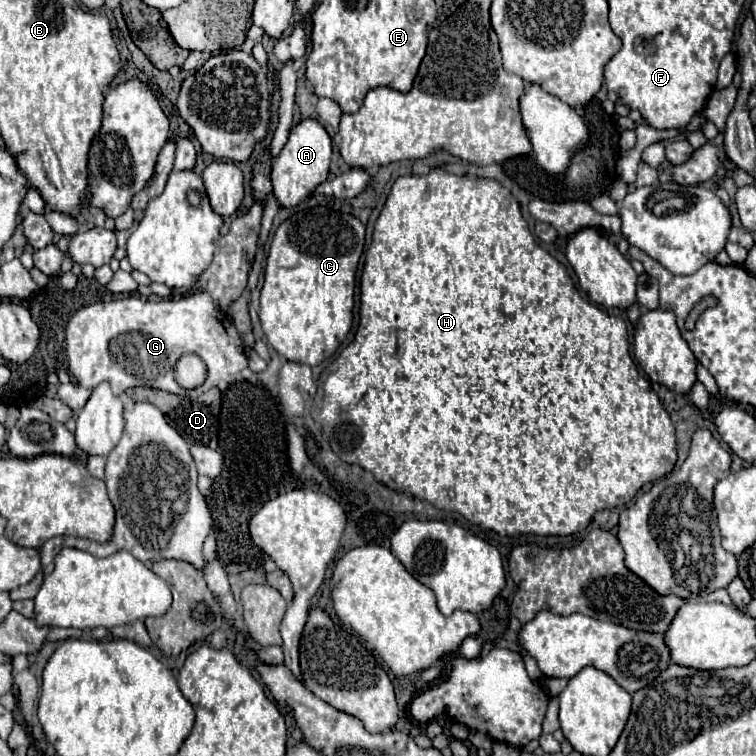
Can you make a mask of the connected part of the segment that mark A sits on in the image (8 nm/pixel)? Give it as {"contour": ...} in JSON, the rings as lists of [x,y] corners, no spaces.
{"contour":[[[306,117],[300,123],[296,123],[290,129],[288,143],[282,147],[272,167],[272,185],[274,185],[274,197],[278,199],[278,203],[282,207],[296,207],[300,201],[310,197],[316,185],[328,179],[330,157],[332,157],[332,139],[328,131],[312,117]]]}

